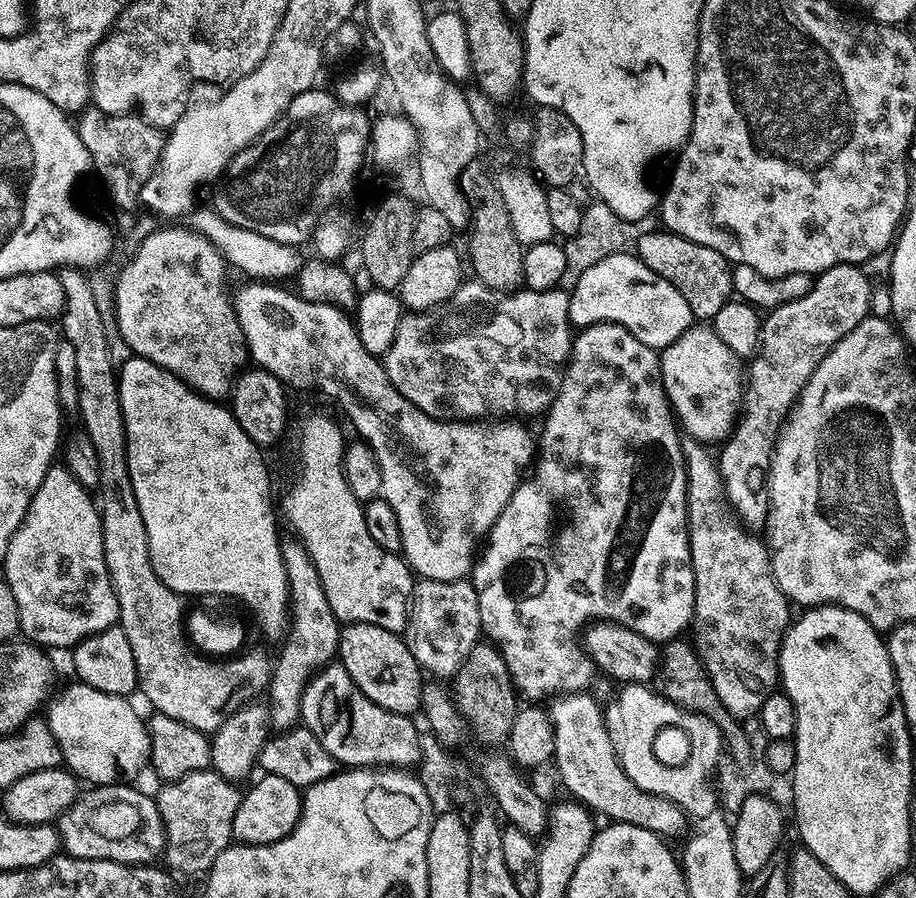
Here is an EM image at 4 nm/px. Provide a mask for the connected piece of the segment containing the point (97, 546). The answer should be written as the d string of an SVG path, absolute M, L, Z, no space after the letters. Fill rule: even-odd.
M64 466L49 467L39 490L32 495L24 522L10 538L6 558L2 561L3 579L14 590L18 601L21 633L33 645L71 649L86 638L113 627L120 619L118 598L114 594L112 576L106 566L102 546L100 509L93 493L84 488Z

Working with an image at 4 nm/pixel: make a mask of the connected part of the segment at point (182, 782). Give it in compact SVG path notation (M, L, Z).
M211 770L186 774L180 780L164 782L159 786L160 793L155 793L154 799L164 823L162 856L165 861L168 859L167 867L176 874L207 873L214 858L218 858L218 854L233 843L232 827L234 814L238 814L241 789L236 789L239 787L233 781Z

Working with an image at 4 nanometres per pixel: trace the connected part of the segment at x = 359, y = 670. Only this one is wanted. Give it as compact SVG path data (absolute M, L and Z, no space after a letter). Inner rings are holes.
M344 624L340 630L338 660L370 702L403 716L421 711L420 699L426 680L403 635L382 630L382 626Z

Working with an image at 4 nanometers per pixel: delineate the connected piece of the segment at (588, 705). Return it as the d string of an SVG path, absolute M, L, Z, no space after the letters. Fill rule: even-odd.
M564 694L551 701L550 715L554 738L556 739L554 765L556 764L557 770L560 771L560 780L564 783L565 790L572 795L569 797L575 798L593 813L599 814L601 812L602 815L609 816L607 818L609 821L629 824L630 826L642 826L646 830L665 838L682 835L684 832L684 818L686 819L685 810L668 797L640 789L624 773L617 752L611 744L610 734L607 732L605 713L601 706L599 708L596 705L595 698L588 695L592 694Z

